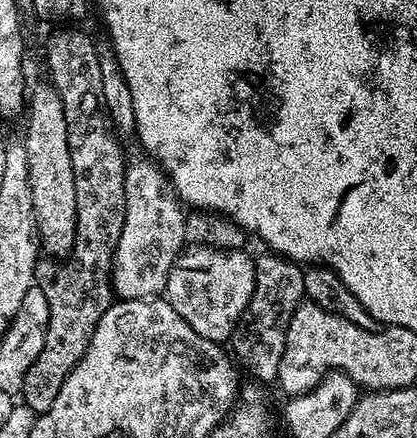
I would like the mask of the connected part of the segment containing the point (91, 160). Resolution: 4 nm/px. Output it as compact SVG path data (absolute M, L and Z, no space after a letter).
M57 26L53 33L45 40L45 60L49 63L48 79L55 86L55 90L59 90L59 98L63 98L63 114L67 118L67 142L71 150L71 166L75 170L75 202L77 203L77 233L75 234L75 242L73 248L69 251L69 255L64 257L60 262L53 258L41 258L37 262L37 275L35 277L36 287L43 290L43 295L47 297L47 310L49 311L49 321L47 322L47 338L43 342L43 350L39 354L39 358L35 358L35 362L31 362L31 370L27 370L27 374L23 374L23 386L21 387L19 396L23 404L36 414L51 410L51 406L55 403L55 398L59 398L59 390L63 390L63 382L67 378L67 374L71 374L73 367L79 362L79 358L83 358L83 354L87 350L87 346L91 342L91 338L95 334L95 326L99 326L99 318L103 318L103 314L114 303L115 293L111 283L111 273L113 271L113 255L117 249L119 242L119 234L123 230L123 222L125 221L125 165L126 157L121 154L121 146L117 142L117 136L113 133L113 124L109 121L107 105L101 98L101 82L103 73L101 73L101 56L97 53L97 48L93 45L93 40L81 28L65 28L69 26Z

